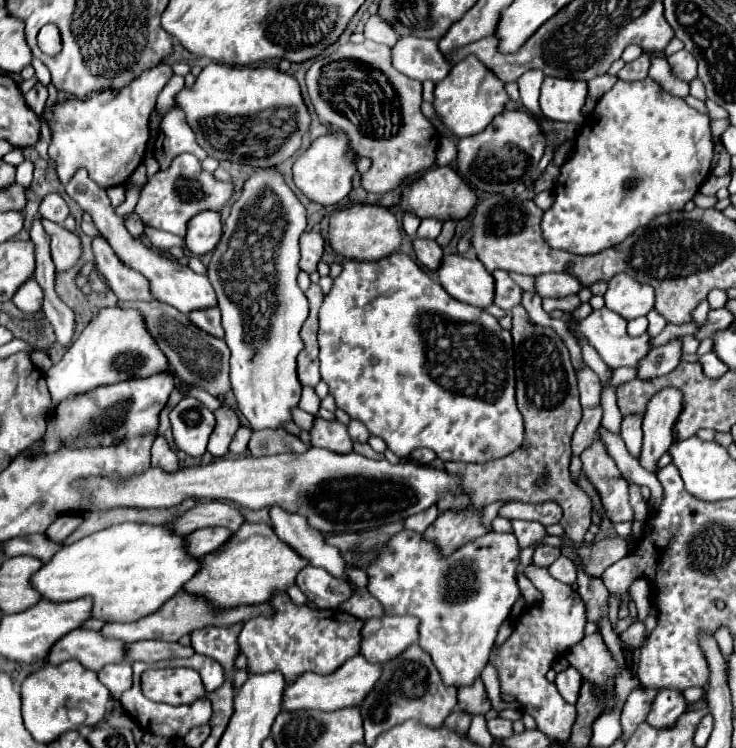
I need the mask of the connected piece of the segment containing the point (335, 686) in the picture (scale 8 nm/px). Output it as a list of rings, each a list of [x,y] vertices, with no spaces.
[[[362,655],[348,659],[340,669],[330,675],[318,673],[304,673],[296,679],[294,685],[286,687],[282,709],[296,711],[296,709],[320,709],[320,711],[336,711],[344,707],[358,707],[364,701],[364,695],[372,691],[376,679],[380,679],[382,663],[368,663]]]

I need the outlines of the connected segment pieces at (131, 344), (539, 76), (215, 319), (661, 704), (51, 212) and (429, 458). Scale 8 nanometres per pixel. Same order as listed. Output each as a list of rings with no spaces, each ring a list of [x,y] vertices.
[[[106,307],[102,309],[88,327],[80,333],[80,337],[72,343],[68,353],[60,359],[60,363],[52,365],[46,371],[48,391],[52,395],[52,407],[58,407],[62,401],[74,395],[88,393],[102,385],[120,383],[132,377],[148,377],[158,371],[168,369],[168,361],[164,353],[158,349],[152,335],[144,327],[144,319],[138,311]]]
[[[538,69],[524,73],[524,75],[517,80],[520,101],[522,101],[522,103],[524,103],[524,107],[526,107],[528,111],[532,111],[532,113],[540,113],[538,97],[540,97],[542,81],[544,81],[544,73],[542,73],[542,71],[538,71]]]
[[[208,307],[208,309],[196,309],[188,313],[190,321],[200,327],[202,331],[208,331],[208,335],[216,335],[216,337],[224,337],[224,329],[220,325],[220,311],[218,307]]]
[[[658,691],[650,713],[646,715],[646,723],[656,727],[656,729],[664,729],[664,727],[672,727],[676,723],[676,719],[688,709],[682,693],[676,691]]]
[[[50,193],[44,197],[42,205],[40,205],[40,217],[54,221],[54,223],[62,223],[66,217],[70,215],[68,205],[64,203],[64,199],[58,193]]]
[[[418,447],[416,451],[410,453],[410,459],[416,461],[416,463],[422,463],[422,465],[430,465],[434,459],[436,459],[436,453],[432,449],[426,449],[426,447]]]

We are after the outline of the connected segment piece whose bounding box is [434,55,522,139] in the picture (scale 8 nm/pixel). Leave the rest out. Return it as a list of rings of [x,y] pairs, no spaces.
[[[468,55],[468,59],[454,63],[448,77],[436,85],[434,95],[434,109],[438,111],[444,125],[460,139],[484,131],[484,127],[488,127],[488,123],[504,111],[522,109],[518,101],[508,99],[504,83],[500,83],[500,79],[496,79],[496,75],[492,75],[492,71],[488,71],[488,67],[476,59],[476,55]]]

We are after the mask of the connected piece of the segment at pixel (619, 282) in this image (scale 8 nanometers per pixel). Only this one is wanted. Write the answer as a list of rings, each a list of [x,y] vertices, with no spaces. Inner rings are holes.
[[[618,273],[610,279],[604,301],[608,309],[630,321],[636,317],[646,317],[654,309],[654,291],[650,285],[638,283],[630,275]]]

